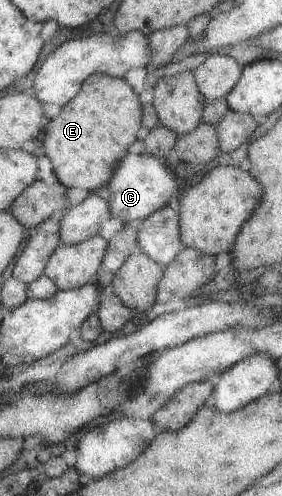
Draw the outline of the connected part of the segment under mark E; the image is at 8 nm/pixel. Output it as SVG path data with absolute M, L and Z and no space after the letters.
M92 74L80 86L80 90L66 104L62 105L58 116L48 119L42 127L42 152L50 160L56 180L65 188L84 188L90 194L96 188L105 186L112 178L118 161L126 155L126 147L136 140L140 126L148 128L158 125L158 118L152 105L140 105L138 98L120 78L102 74Z

